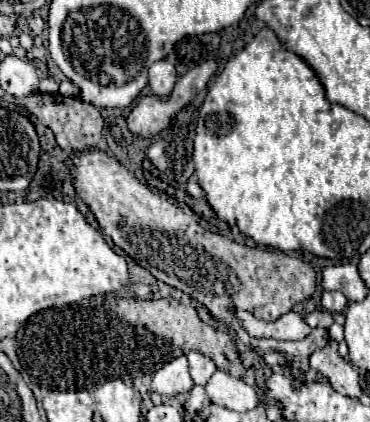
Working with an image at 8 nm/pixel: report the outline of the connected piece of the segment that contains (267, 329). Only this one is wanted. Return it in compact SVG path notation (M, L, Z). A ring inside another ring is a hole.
M236 310L236 317L240 319L242 327L250 337L272 337L282 341L296 341L296 339L304 339L310 333L310 325L306 325L302 313L298 311L288 311L276 321L262 321L256 319L251 313L241 310Z

